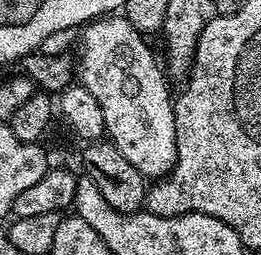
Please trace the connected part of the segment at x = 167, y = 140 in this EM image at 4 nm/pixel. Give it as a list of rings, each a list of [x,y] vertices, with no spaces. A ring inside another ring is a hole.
[[[104,16],[82,27],[77,38],[77,78],[82,86],[93,92],[101,112],[105,112],[106,137],[115,143],[117,152],[137,168],[147,180],[162,180],[175,167],[177,144],[175,143],[175,103],[173,90],[167,87],[164,67],[155,59],[146,37],[140,34],[126,16]]]

